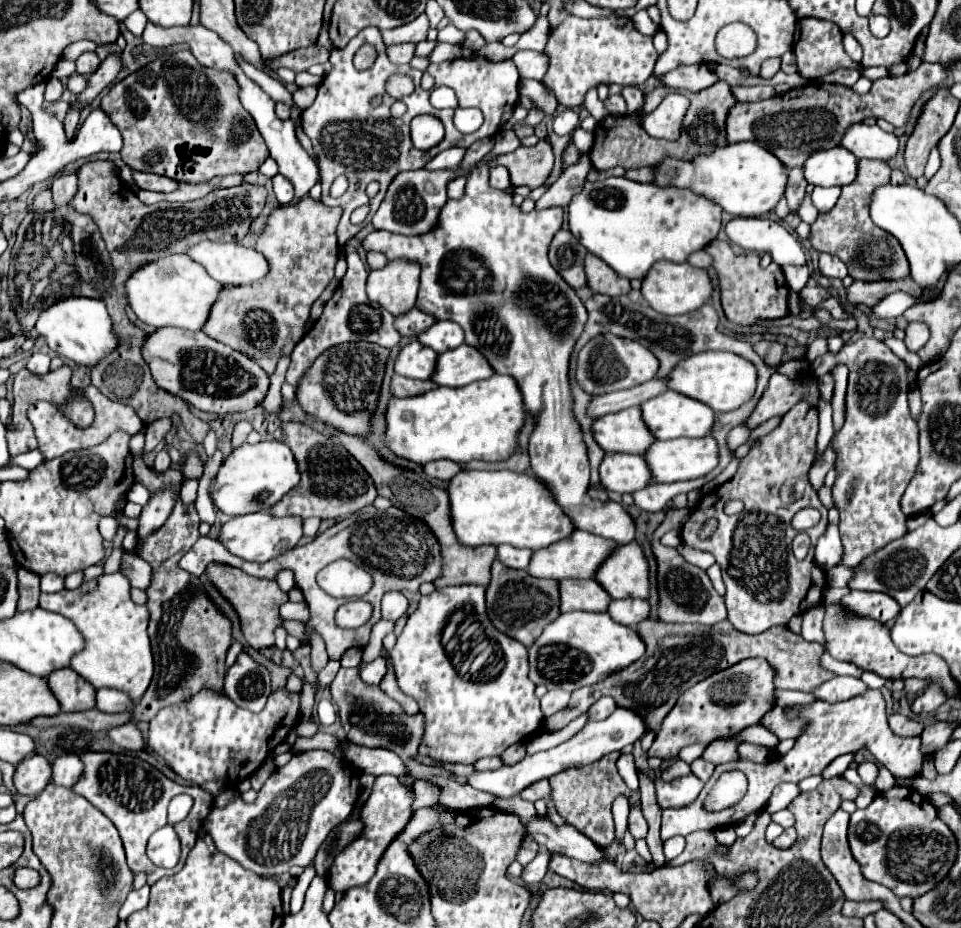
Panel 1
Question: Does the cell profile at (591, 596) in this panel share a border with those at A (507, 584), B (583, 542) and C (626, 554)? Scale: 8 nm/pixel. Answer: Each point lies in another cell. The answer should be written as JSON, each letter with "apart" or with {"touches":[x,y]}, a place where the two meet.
{"A":{"touches":[559,597]},"B":{"touches":[576,578]},"C":{"touches":[603,587]}}

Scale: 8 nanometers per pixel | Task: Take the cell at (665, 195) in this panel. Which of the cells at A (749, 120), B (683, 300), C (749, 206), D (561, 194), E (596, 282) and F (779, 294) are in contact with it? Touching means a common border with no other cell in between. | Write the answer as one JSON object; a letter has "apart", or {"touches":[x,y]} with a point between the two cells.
{"A":"apart","B":{"touches":[663,260]},"C":{"touches":[690,190]},"D":{"touches":[577,194]},"E":{"touches":[609,265]},"F":{"touches":[709,242]}}

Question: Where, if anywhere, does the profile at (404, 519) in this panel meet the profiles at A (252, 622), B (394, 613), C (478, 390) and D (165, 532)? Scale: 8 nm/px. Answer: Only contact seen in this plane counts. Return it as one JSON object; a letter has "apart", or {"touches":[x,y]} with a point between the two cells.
{"A":{"touches":[239,569]},"B":{"touches":[382,597]},"C":"apart","D":{"touches":[181,558]}}

